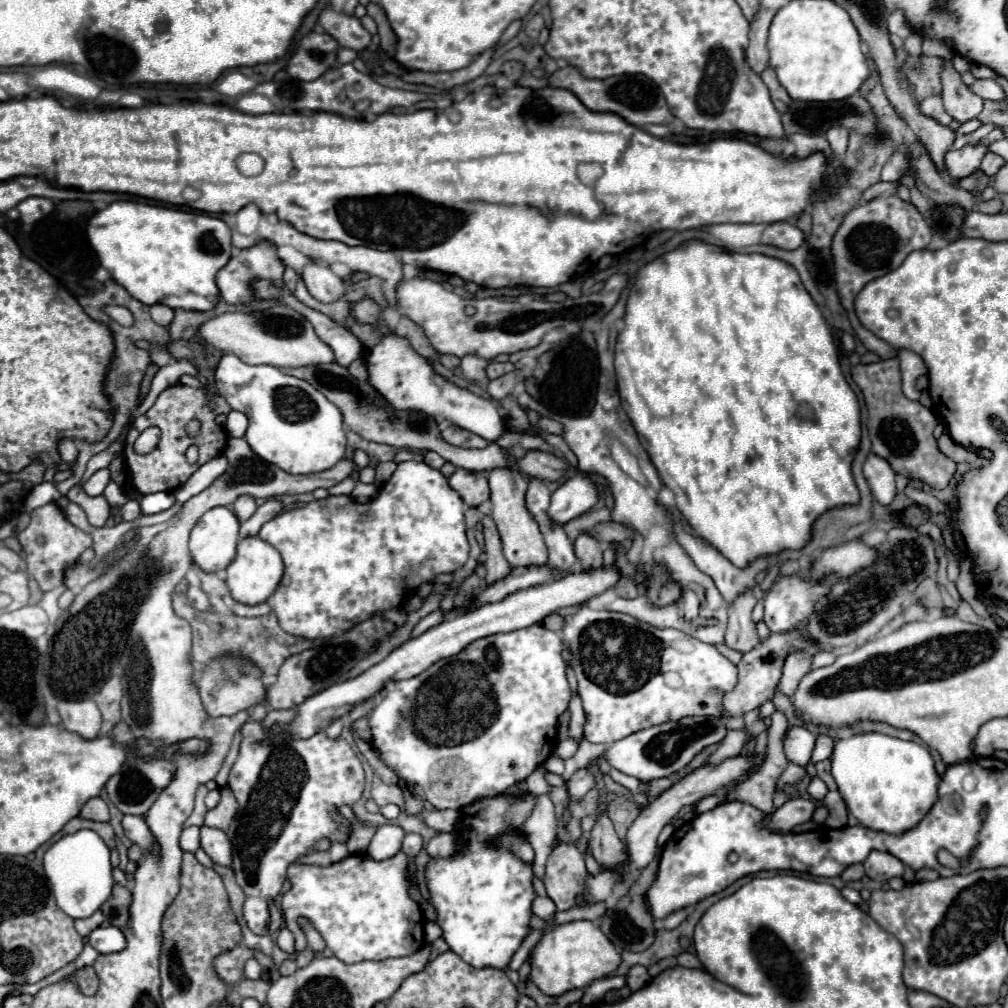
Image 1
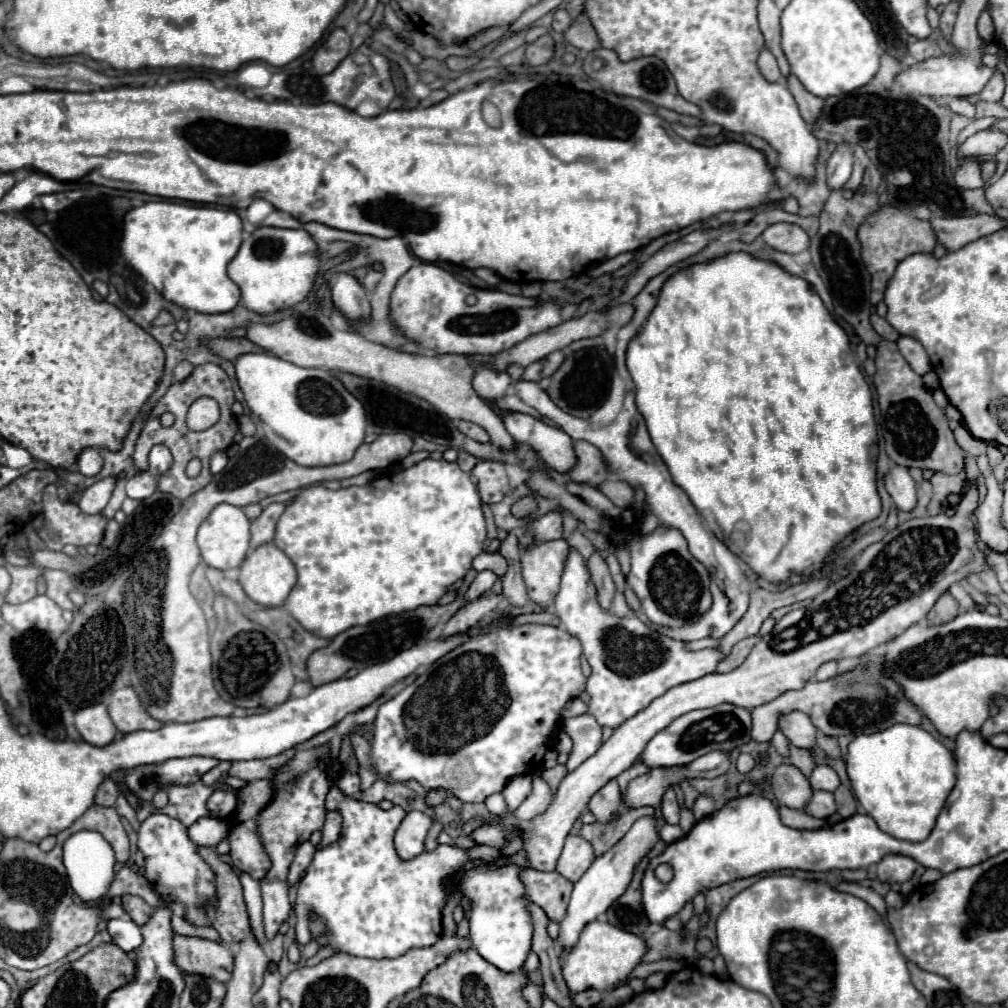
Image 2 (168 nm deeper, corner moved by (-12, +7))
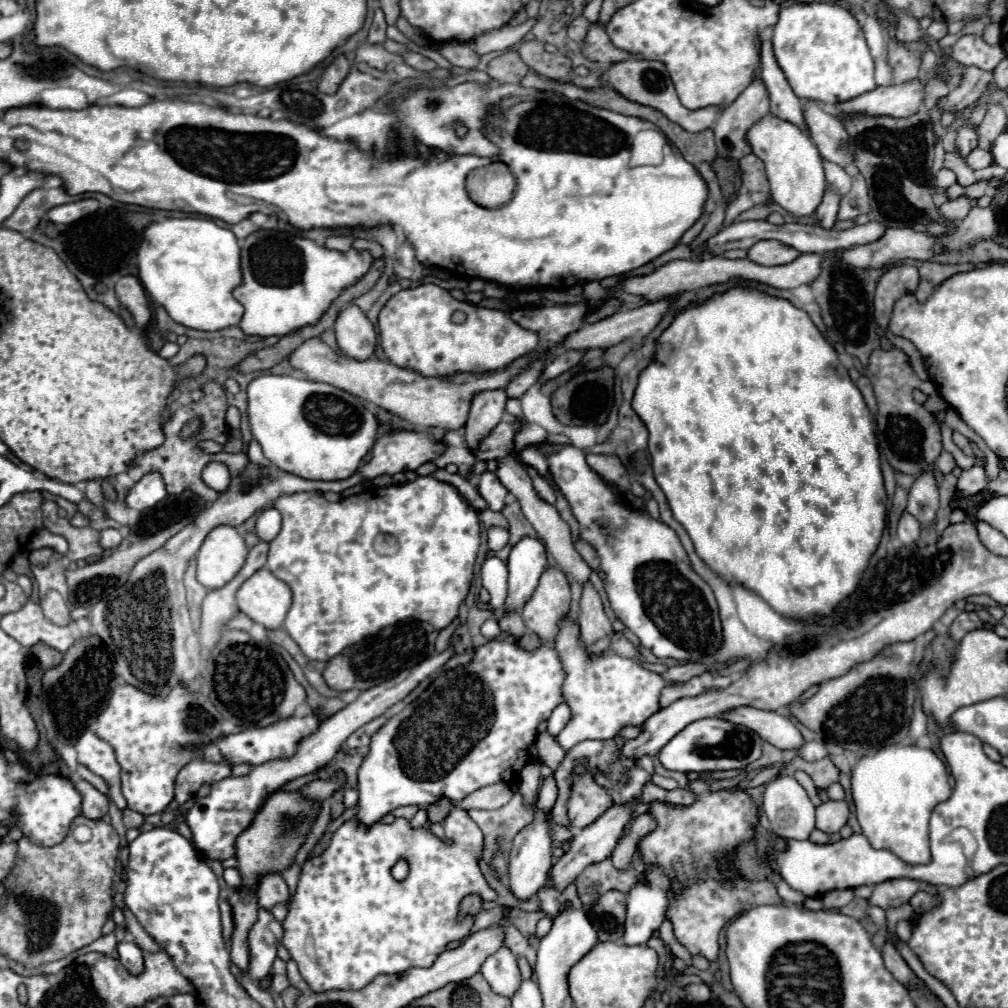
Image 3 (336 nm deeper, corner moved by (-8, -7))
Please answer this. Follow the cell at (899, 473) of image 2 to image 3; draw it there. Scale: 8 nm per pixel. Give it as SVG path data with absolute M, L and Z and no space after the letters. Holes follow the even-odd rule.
M904 512L900 516L900 520L898 520L898 538L906 546L914 546L916 540L918 540L918 536L920 536L920 522L912 514Z

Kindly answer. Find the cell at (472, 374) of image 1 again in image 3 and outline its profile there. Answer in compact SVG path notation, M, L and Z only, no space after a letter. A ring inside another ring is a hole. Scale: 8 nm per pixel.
M488 390L474 396L470 418L466 422L466 442L470 448L476 448L476 444L502 420L506 400L508 396L504 390Z

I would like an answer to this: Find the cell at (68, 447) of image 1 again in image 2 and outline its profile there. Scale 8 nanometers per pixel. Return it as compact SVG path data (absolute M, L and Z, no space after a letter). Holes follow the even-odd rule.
M86 448L78 458L78 472L84 476L96 476L102 470L102 456L96 448Z

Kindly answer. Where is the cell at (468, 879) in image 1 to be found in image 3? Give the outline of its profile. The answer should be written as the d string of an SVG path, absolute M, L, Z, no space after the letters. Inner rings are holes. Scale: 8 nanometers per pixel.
M502 946L494 954L490 954L484 960L480 972L496 994L508 996L508 998L518 990L522 982L516 954L508 946Z

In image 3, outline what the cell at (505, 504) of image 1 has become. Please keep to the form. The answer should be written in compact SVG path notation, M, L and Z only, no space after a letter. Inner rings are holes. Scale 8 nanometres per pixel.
M546 568L540 582L522 608L526 626L536 632L542 642L554 642L560 618L570 610L568 576L558 568Z

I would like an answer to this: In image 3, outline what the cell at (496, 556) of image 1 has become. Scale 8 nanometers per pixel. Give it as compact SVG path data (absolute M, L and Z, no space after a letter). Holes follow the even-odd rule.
M514 610L512 612L504 612L504 616L498 620L498 624L500 624L502 632L506 632L510 636L516 636L516 638L520 638L524 634L524 630L526 630L520 612L514 612Z

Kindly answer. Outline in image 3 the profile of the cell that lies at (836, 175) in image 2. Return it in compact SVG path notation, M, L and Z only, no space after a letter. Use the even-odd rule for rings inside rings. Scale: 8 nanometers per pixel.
M828 188L824 192L824 198L822 198L818 210L816 210L816 218L822 228L832 228L832 224L836 222L838 204L840 204L840 192L836 192L834 188Z

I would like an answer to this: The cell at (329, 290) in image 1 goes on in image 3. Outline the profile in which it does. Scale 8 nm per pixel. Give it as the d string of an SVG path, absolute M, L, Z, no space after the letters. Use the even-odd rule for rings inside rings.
M346 304L334 324L336 340L346 356L366 360L376 348L376 332L372 322L356 304Z

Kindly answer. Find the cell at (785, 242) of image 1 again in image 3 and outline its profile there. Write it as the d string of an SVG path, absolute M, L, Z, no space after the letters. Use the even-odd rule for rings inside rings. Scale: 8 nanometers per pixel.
M760 240L748 250L748 258L762 266L778 266L778 264L790 264L796 260L800 252L792 246L780 244L778 240Z

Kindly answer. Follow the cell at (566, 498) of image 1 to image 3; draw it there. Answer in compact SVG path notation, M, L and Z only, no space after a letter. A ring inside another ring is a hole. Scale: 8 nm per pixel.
M524 536L508 558L508 598L506 608L522 610L528 596L532 596L540 574L546 568L546 548L540 538Z

